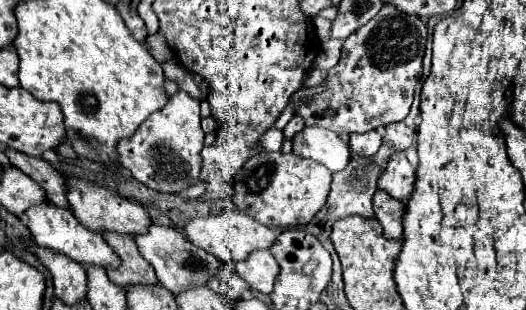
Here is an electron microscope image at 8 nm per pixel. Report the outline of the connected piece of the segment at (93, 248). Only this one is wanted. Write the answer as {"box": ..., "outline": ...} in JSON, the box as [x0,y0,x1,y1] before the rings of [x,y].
{"box":[26,201,120,267],"outline":[[[44,201],[40,205],[30,207],[26,211],[26,215],[28,215],[26,227],[30,229],[30,233],[32,233],[32,237],[34,237],[34,241],[38,245],[56,249],[56,251],[68,255],[70,259],[76,259],[82,265],[102,265],[102,267],[116,267],[116,265],[120,265],[118,255],[112,251],[112,247],[108,247],[108,243],[104,243],[102,235],[82,227],[76,221],[76,217],[72,215],[72,211],[68,211],[64,207],[56,207],[52,203]]]}

